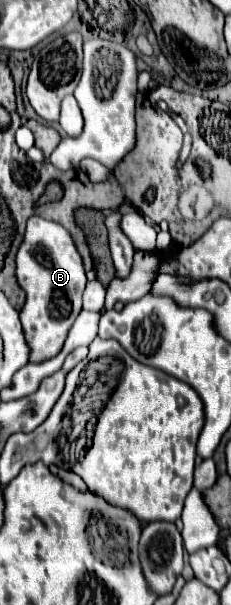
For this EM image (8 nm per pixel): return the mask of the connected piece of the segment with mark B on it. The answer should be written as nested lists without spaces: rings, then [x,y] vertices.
[[[30,217],[24,241],[16,255],[16,277],[18,285],[26,291],[26,303],[20,311],[20,321],[30,345],[30,361],[46,361],[60,353],[68,329],[82,309],[86,273],[70,233],[54,221]]]

